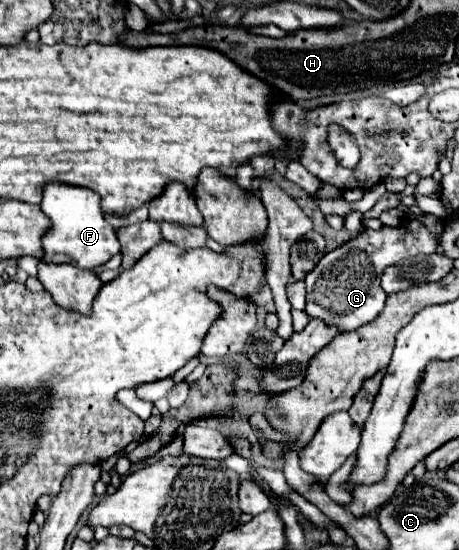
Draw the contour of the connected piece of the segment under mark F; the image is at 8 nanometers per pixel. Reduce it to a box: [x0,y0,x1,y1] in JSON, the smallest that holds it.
[41,181,121,269]

